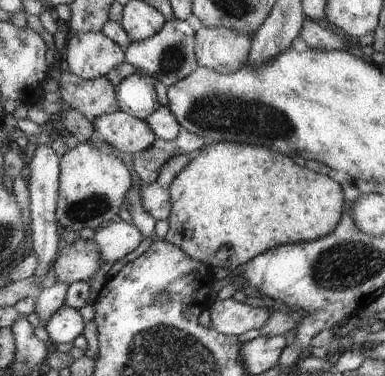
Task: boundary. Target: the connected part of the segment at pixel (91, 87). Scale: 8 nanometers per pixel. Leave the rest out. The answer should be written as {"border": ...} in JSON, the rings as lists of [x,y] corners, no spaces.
{"border":[[[64,70],[55,75],[55,78],[63,101],[88,120],[121,110],[115,95],[115,86],[106,77],[83,79]]]}

